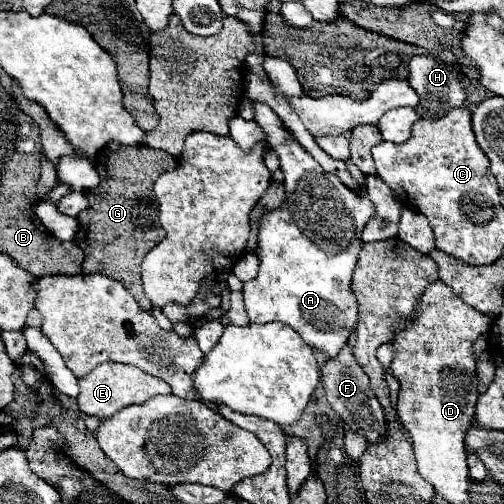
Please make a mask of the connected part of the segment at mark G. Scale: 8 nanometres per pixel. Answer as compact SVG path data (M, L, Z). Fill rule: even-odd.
M111 141L99 151L99 155L95 155L93 163L101 183L85 193L89 207L77 217L79 231L75 235L75 243L85 249L83 273L105 273L107 277L121 281L137 299L137 303L145 311L151 311L151 301L143 293L139 267L143 257L165 237L165 231L159 223L159 209L155 207L153 183L161 173L173 171L177 161L165 151L155 151L145 145L125 147L117 141Z

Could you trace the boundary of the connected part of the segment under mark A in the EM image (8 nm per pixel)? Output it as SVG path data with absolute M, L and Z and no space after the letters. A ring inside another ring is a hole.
M255 103L257 123L263 127L269 145L277 151L281 159L281 169L285 179L291 179L291 189L287 189L287 201L291 201L291 211L287 207L277 207L261 217L259 225L259 275L247 281L243 287L245 307L251 323L273 323L281 321L293 327L307 345L323 351L327 357L337 357L339 349L349 341L351 331L357 325L357 303L351 289L351 273L357 263L357 253L363 245L361 231L365 223L373 217L373 203L367 195L357 197L347 189L333 173L323 171L323 167L283 129L281 119L263 103Z

